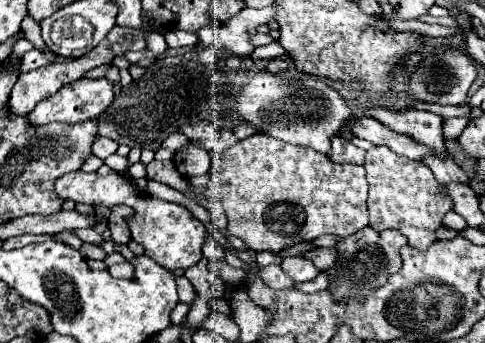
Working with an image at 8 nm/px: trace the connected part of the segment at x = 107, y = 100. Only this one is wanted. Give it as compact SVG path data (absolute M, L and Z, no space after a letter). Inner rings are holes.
M106 77L102 79L78 79L74 83L68 83L64 87L60 87L54 95L46 97L44 101L40 101L30 113L28 113L28 121L36 123L36 125L46 125L52 121L60 121L60 123L78 123L78 121L88 121L100 115L100 111L104 111L114 99L114 83L108 81Z

